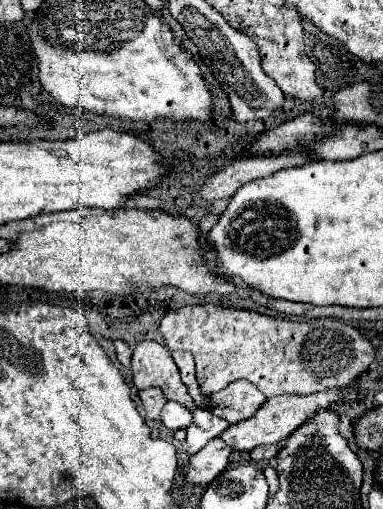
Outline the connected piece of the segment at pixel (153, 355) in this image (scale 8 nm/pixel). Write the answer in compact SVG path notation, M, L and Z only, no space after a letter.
M139 342L133 350L133 384L137 390L159 386L167 392L167 400L179 402L181 406L195 410L195 402L187 392L187 386L179 378L171 352L157 342Z

